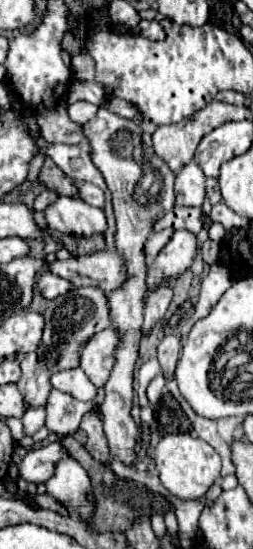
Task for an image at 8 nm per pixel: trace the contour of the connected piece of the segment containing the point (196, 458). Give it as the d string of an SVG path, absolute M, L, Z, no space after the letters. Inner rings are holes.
M190 434L164 436L154 448L154 462L156 462L156 470L160 472L160 480L164 488L182 500L202 498L208 492L208 488L216 482L216 478L220 478L218 452L208 442L200 438L192 438Z

